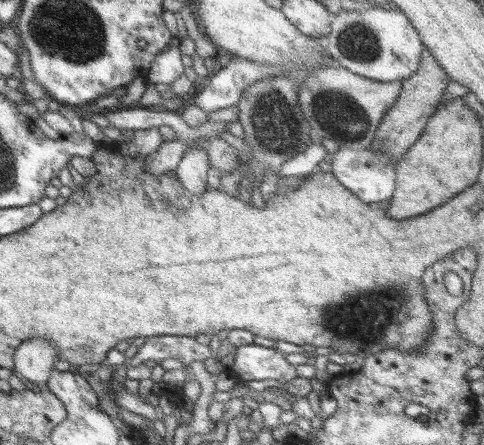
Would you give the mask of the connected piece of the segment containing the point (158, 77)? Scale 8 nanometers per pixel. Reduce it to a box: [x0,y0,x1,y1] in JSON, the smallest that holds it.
[145,48,184,84]

